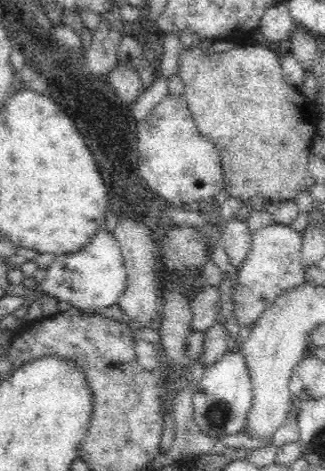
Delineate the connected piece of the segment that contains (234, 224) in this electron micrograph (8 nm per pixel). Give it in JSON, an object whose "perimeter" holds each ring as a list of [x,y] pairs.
{"perimeter":[[[230,218],[222,228],[221,244],[231,263],[240,268],[251,252],[252,232],[245,219]]]}

